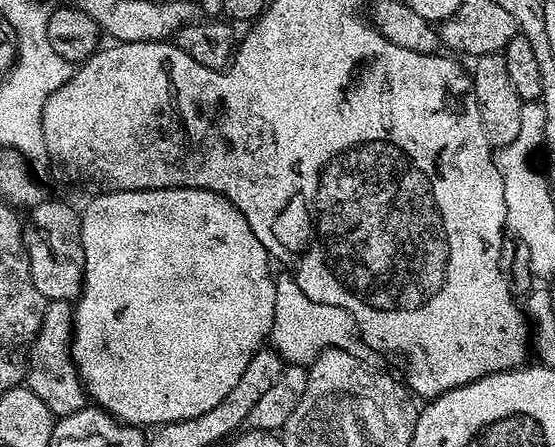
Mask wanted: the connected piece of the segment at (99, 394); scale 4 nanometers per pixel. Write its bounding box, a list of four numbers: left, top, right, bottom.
[71,189,275,427]

